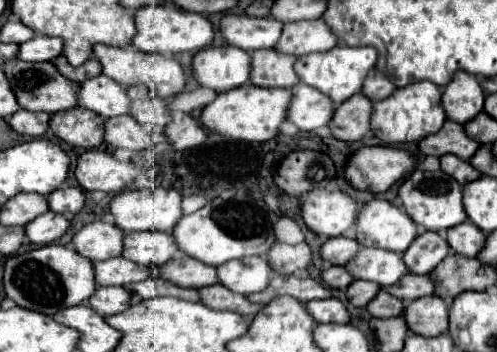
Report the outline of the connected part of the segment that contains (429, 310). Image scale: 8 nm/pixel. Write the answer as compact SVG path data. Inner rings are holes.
M439 296L413 300L403 314L411 332L419 336L441 336L449 330L449 306Z

